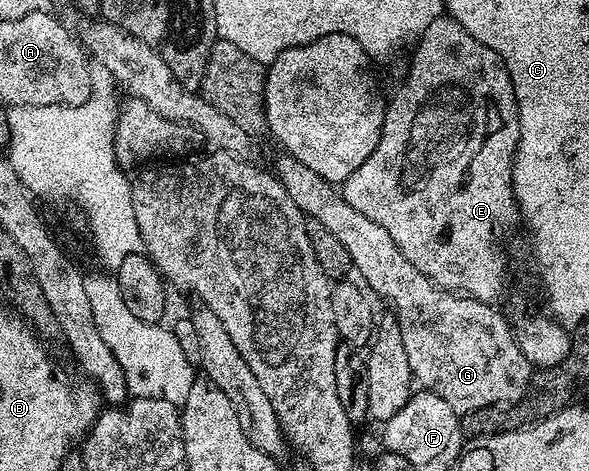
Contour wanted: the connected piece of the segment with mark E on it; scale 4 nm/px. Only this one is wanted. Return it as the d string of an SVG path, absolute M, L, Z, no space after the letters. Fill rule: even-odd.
M441 17L433 21L433 25L429 25L429 29L425 29L422 35L418 36L415 45L415 52L411 55L411 68L408 69L407 80L403 83L403 91L397 92L386 104L381 141L369 157L369 161L365 161L365 165L361 165L361 169L357 169L357 173L353 173L341 185L341 194L344 201L357 213L381 225L381 229L385 229L385 233L393 237L393 245L401 249L409 265L418 269L435 286L469 299L493 301L504 294L503 282L507 279L507 267L503 264L503 247L499 244L499 238L506 227L514 228L519 222L519 206L515 202L515 194L511 188L511 170L515 164L519 144L519 106L515 100L511 78L501 57L497 57L493 49L481 45L481 41L469 37L469 33L465 33L465 29L461 29L461 25L457 25L457 21L450 17Z

